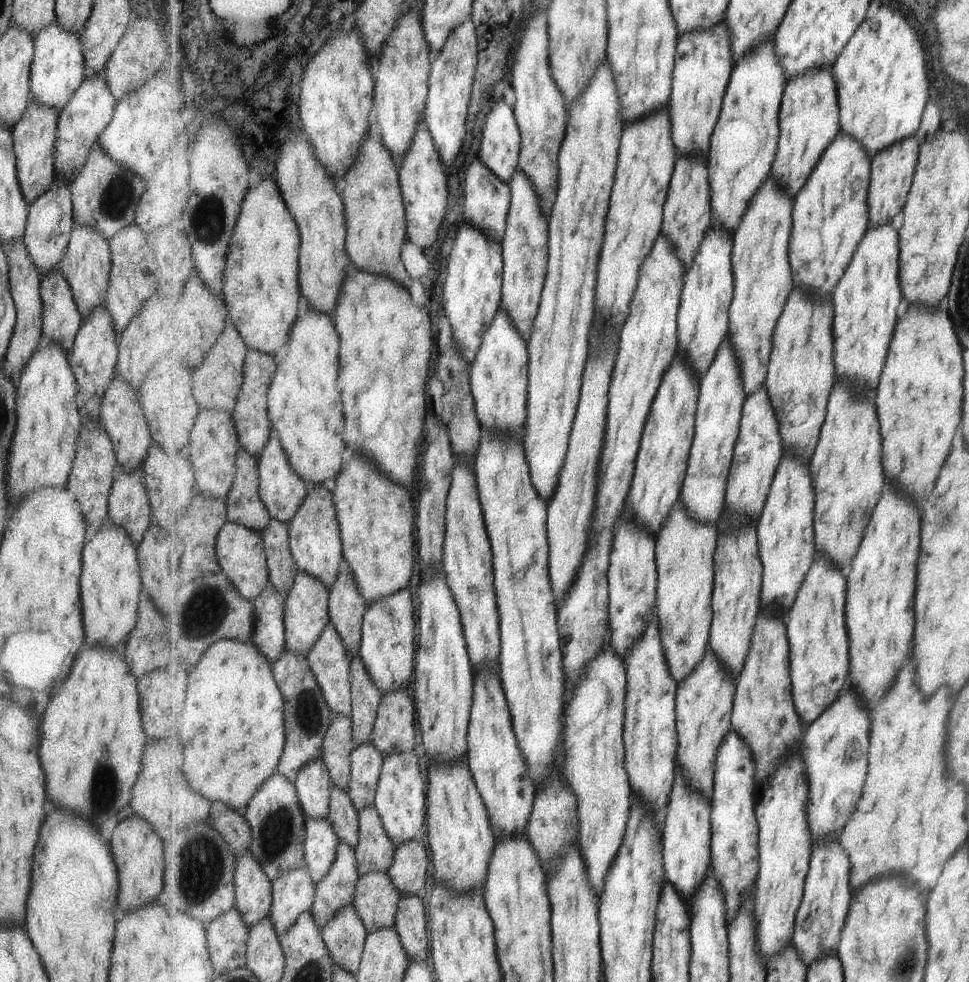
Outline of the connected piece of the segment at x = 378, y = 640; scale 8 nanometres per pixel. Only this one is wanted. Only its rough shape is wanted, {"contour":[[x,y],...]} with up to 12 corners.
{"contour":[[409,587],[367,607],[361,657],[382,692],[416,663]]}

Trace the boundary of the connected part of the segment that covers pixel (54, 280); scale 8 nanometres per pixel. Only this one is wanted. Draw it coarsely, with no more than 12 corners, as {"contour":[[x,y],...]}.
{"contour":[[54,268],[40,279],[42,336],[69,354],[82,318]]}

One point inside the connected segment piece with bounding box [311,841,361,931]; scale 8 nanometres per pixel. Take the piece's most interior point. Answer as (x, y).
(336, 891)

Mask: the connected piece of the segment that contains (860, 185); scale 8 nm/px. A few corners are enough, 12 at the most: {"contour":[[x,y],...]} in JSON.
{"contour":[[839,133],[794,200],[794,286],[831,299],[870,228],[873,157]]}

